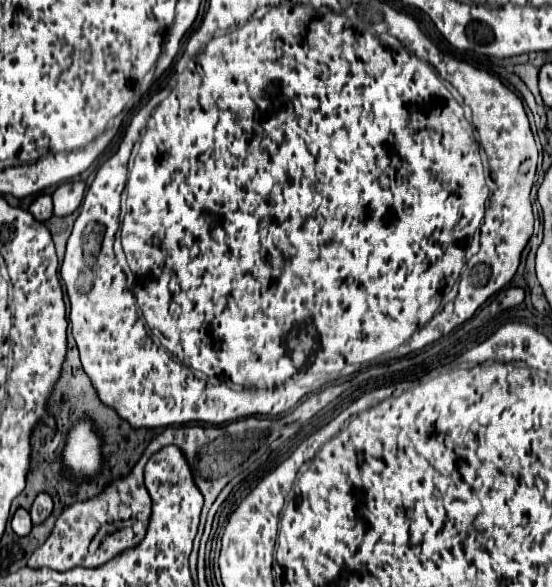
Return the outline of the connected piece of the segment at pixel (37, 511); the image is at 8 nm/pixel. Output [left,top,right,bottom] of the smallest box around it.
[30,494,52,526]

